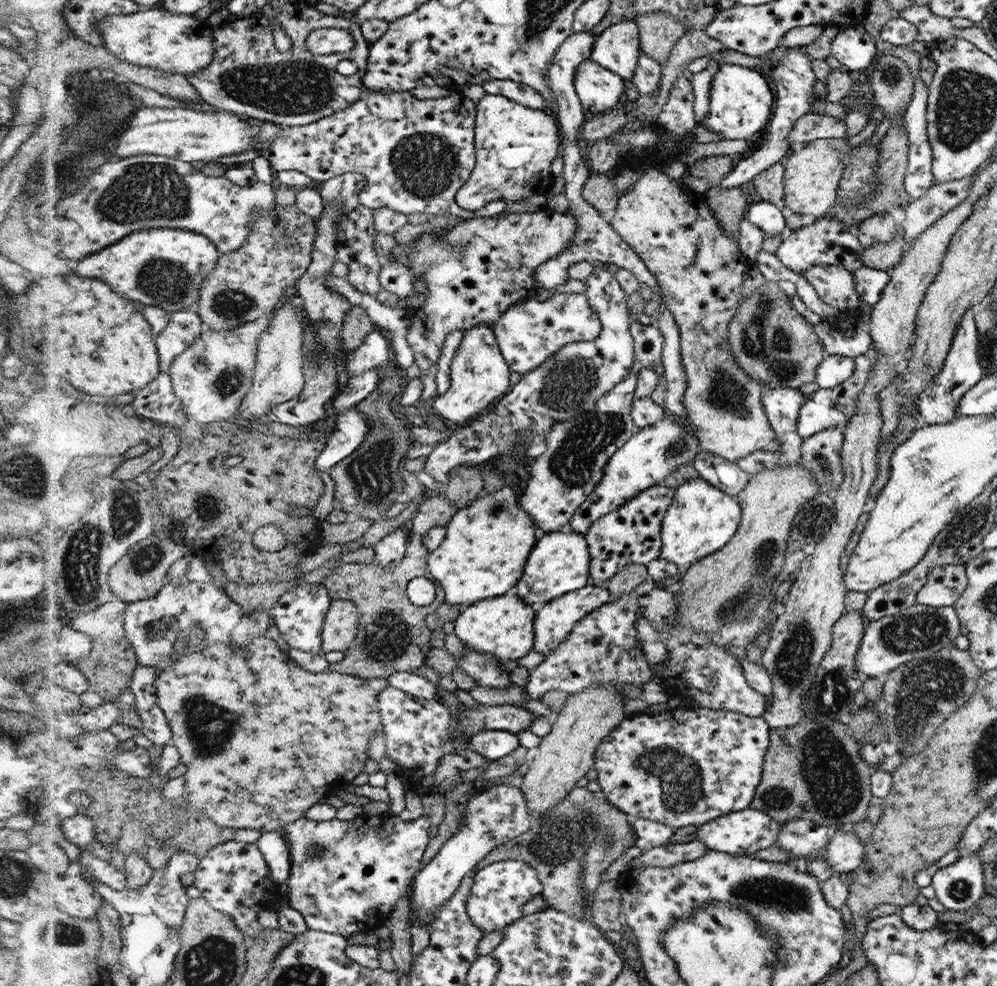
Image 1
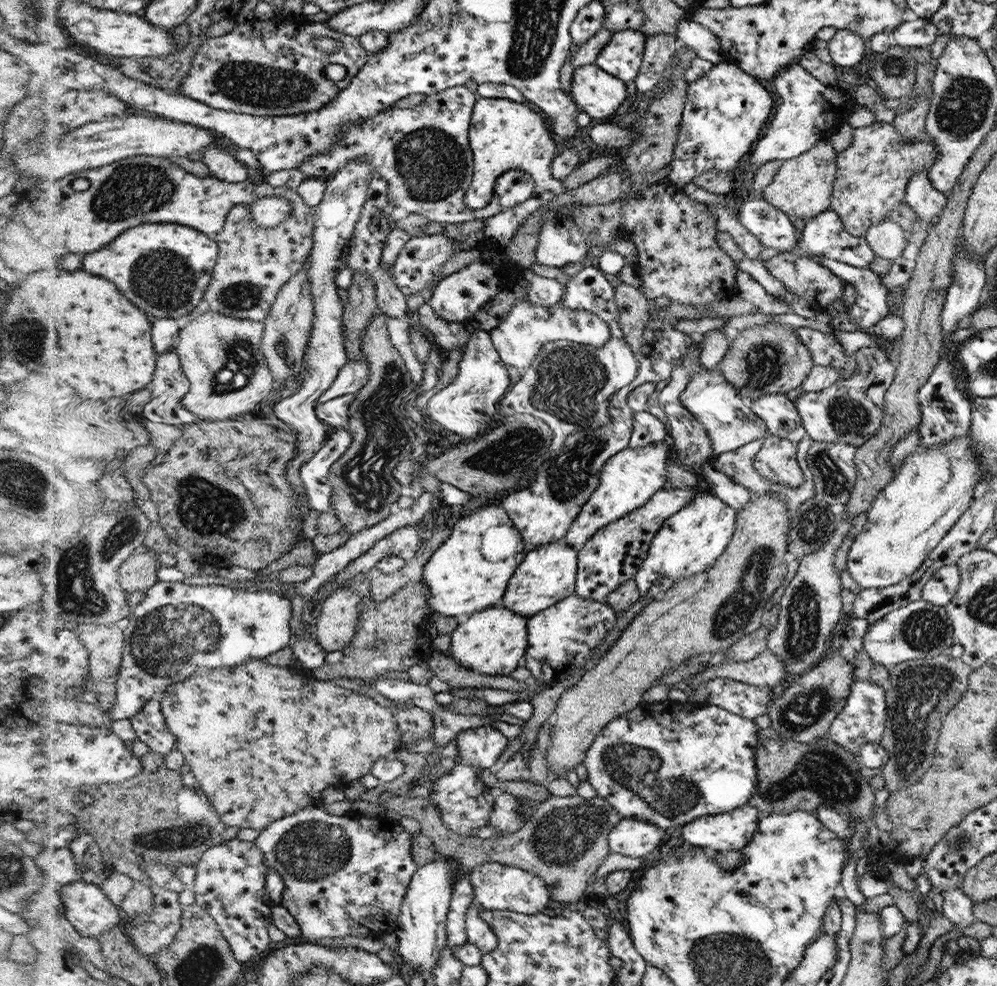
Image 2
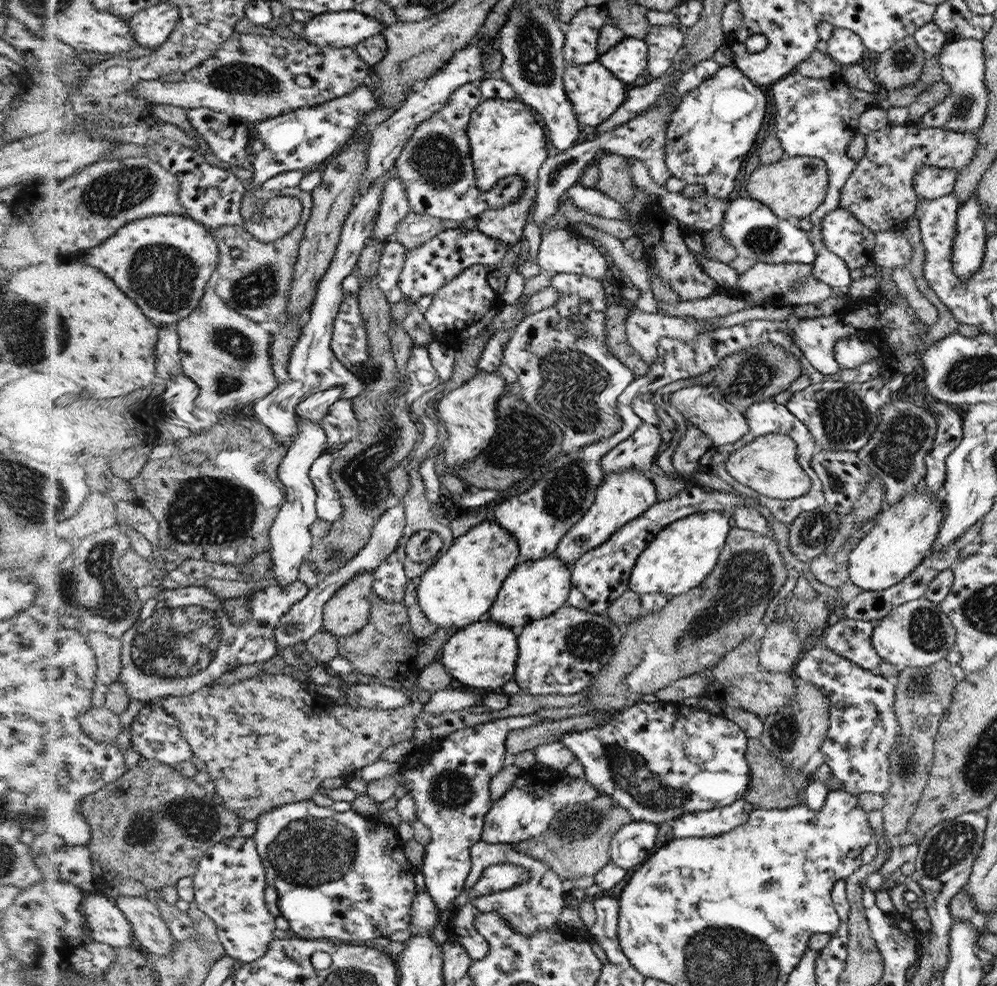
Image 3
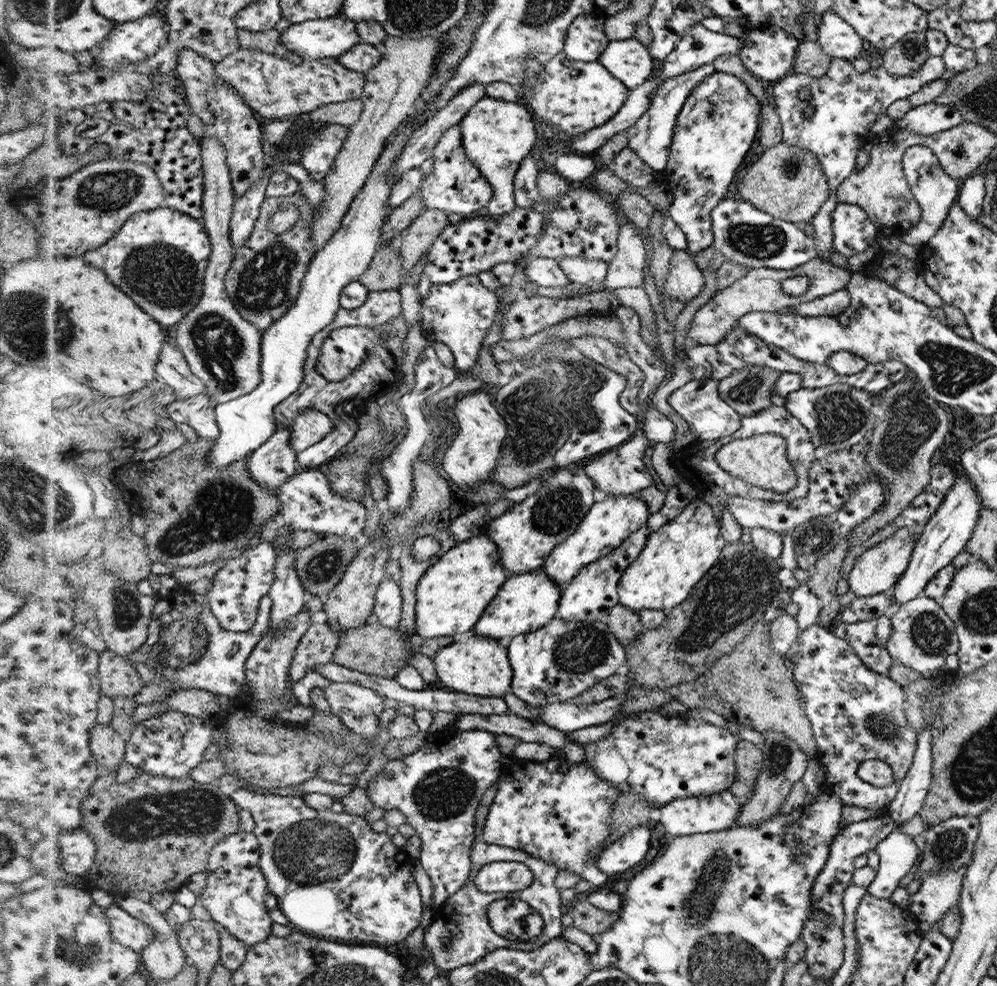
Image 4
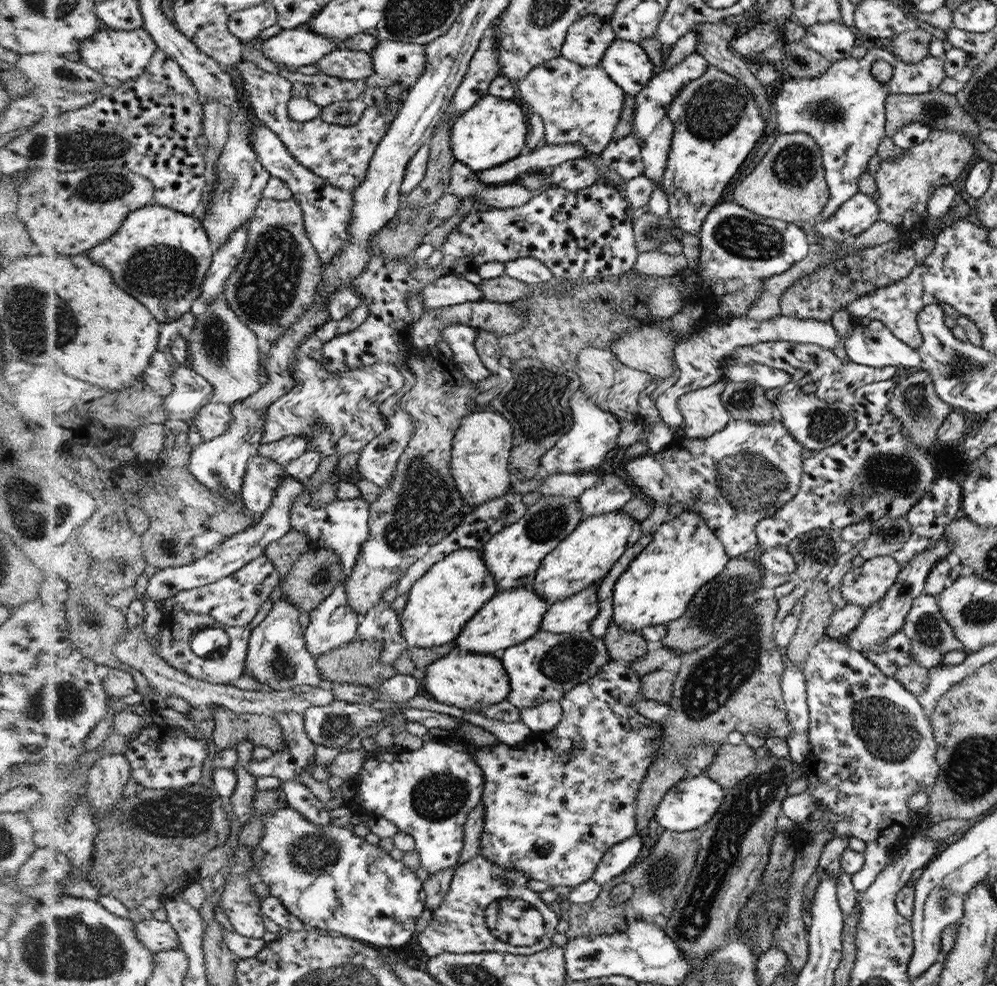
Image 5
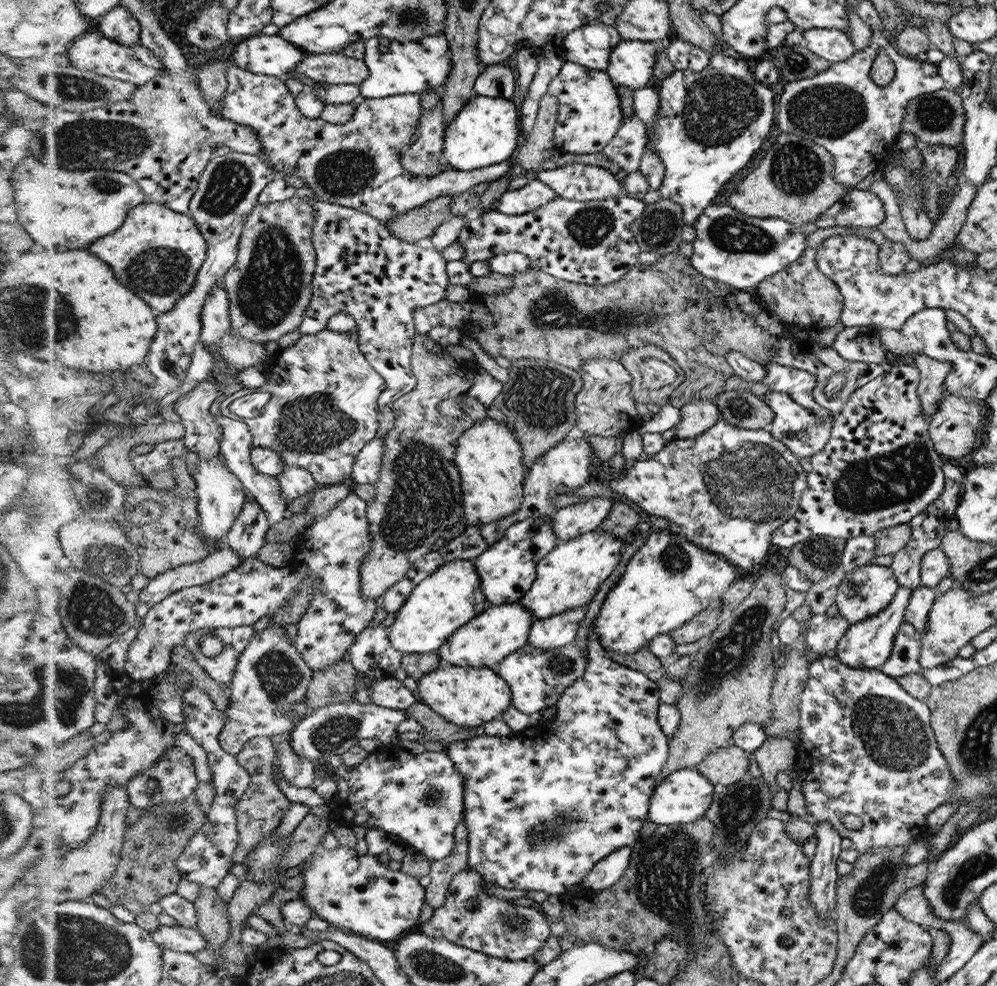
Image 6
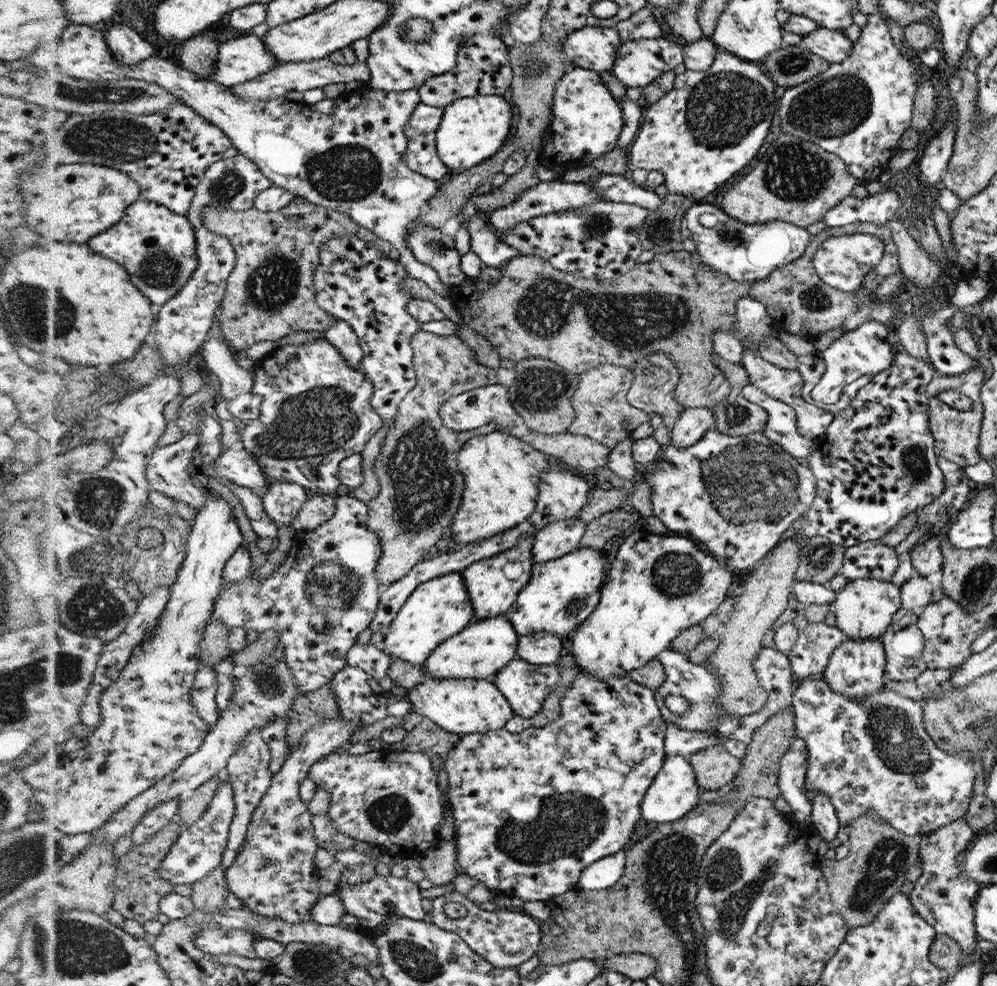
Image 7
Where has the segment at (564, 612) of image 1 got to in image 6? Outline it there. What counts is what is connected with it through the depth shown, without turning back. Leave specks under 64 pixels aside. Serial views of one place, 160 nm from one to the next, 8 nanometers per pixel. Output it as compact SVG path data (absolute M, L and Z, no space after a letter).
M572 643L550 651L527 644L506 657L495 669L510 687L511 704L520 712L537 716L546 708L555 706L566 688L580 680L587 669L588 660L589 650L582 651Z

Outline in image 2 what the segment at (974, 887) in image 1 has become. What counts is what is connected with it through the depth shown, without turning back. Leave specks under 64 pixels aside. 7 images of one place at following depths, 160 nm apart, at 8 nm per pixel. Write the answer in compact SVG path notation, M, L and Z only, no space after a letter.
M961 885L949 888L946 892L942 890L943 909L941 910L955 924L953 935L961 935L963 928L974 924L976 919L972 913L974 903L970 897L961 889Z

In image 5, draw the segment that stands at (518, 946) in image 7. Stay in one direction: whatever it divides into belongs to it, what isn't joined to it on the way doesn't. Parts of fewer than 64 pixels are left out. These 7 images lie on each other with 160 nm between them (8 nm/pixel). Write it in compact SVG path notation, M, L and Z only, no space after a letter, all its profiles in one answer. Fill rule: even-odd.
M484 854L476 855L472 860L458 865L453 871L453 877L449 890L442 904L433 910L432 919L427 928L418 934L418 944L422 946L428 956L436 956L440 953L453 952L454 954L466 953L488 953L498 951L504 954L522 954L528 956L546 950L552 944L552 936L556 934L558 916L552 912L542 900L538 892L532 892L526 888L530 880L529 874L523 870L516 870L511 866L502 868L495 862L490 862ZM509 880L511 883L502 881ZM499 898L520 899L528 902L538 912L542 913L544 919L544 936L540 942L532 946L516 946L500 942L487 927L485 910Z

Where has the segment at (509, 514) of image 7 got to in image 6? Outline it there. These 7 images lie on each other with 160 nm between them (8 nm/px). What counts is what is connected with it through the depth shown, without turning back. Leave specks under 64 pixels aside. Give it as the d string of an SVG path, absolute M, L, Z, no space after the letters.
M486 417L469 428L457 442L457 469L462 475L462 488L465 490L466 523L478 526L495 522L518 513L524 501L524 484L529 469L524 464L524 451L517 441L516 433L509 424Z

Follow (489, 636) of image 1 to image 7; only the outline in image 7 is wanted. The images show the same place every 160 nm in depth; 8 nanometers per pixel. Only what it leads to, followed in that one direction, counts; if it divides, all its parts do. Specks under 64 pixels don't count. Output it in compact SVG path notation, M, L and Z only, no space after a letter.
M431 678L411 688L406 698L416 713L423 714L442 730L454 734L487 733L504 729L514 712L493 682L482 678Z

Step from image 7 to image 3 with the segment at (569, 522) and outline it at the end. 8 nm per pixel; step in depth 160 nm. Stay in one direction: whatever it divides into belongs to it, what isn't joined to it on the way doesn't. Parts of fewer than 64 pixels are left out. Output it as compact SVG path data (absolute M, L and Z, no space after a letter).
M643 421L632 437L628 437L616 446L616 449L605 454L602 458L602 469L608 476L620 474L627 468L642 470L646 475L651 476L650 470L660 444L662 442L660 442L658 426Z

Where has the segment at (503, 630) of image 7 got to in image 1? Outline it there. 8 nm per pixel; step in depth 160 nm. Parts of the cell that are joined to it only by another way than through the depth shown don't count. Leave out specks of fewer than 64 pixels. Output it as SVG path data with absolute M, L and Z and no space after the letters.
M563 529L546 533L537 541L532 553L525 565L525 571L513 593L520 595L529 602L535 610L543 604L548 604L563 594L572 593L578 589L584 589L591 580L593 559L586 536L576 531Z

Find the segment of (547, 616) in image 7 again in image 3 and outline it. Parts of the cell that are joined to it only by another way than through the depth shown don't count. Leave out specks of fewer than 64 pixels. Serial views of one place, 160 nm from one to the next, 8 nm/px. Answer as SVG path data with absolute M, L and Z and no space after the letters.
M627 468L620 474L612 476L606 474L604 482L597 490L593 506L590 507L585 517L561 539L554 555L557 555L562 563L572 565L584 553L605 544L622 527L644 515L653 504L656 504L657 498L656 487L650 475L646 475L642 470Z

